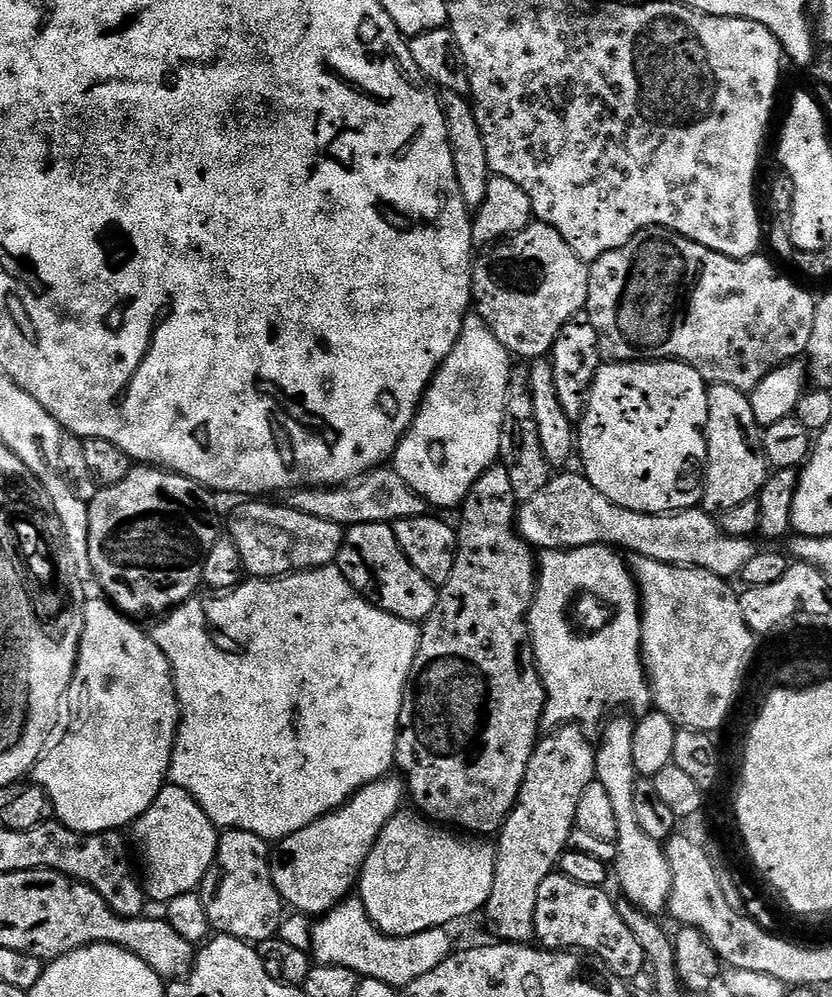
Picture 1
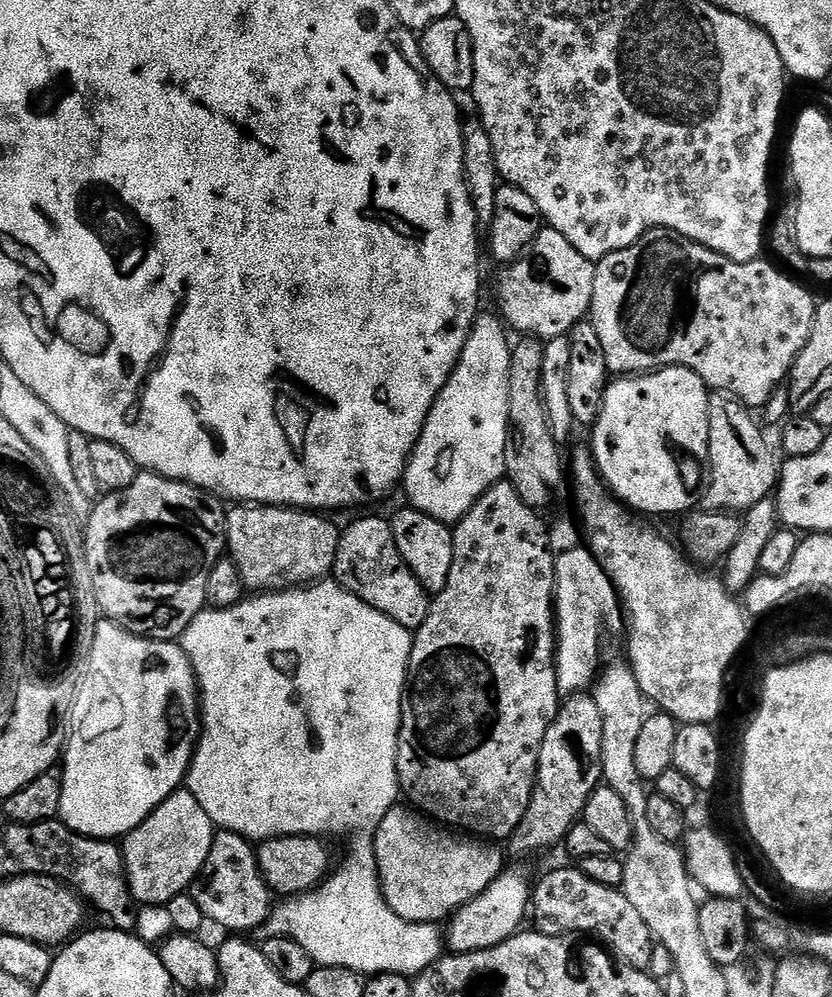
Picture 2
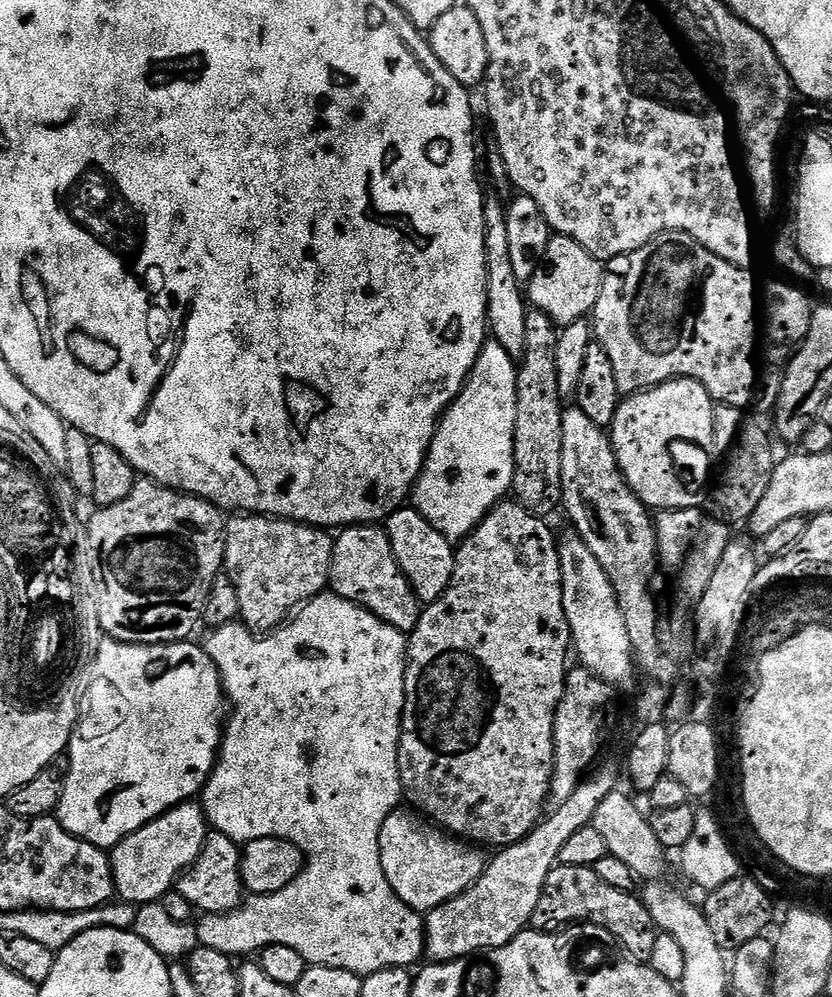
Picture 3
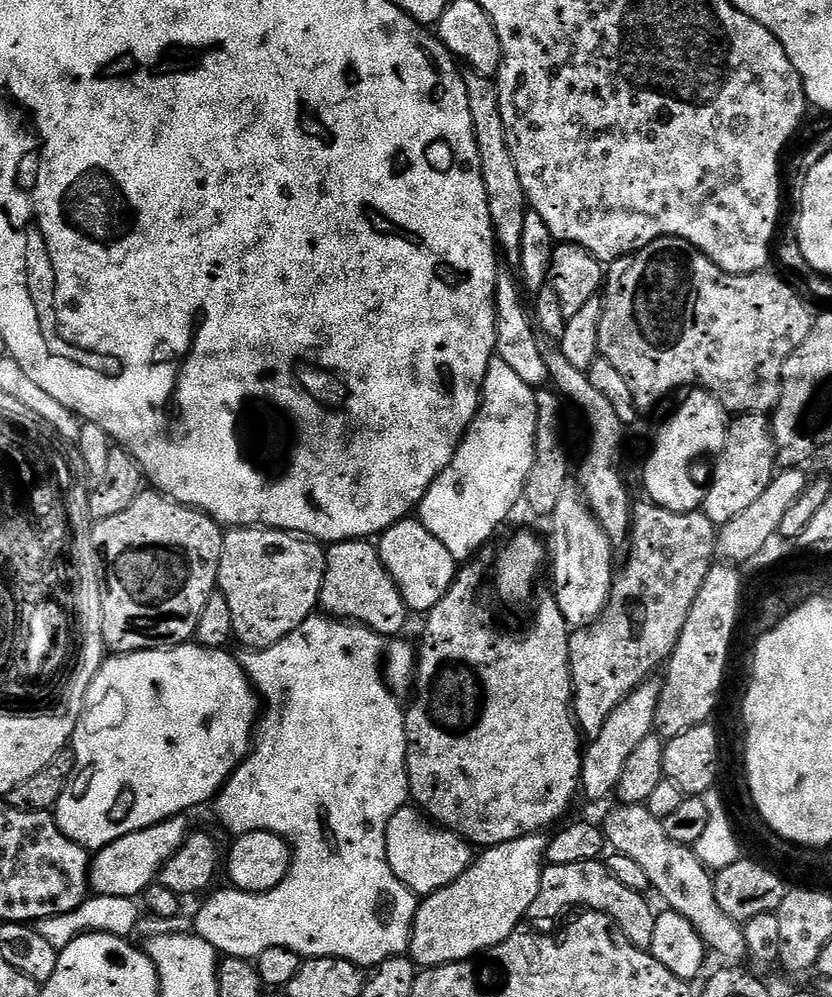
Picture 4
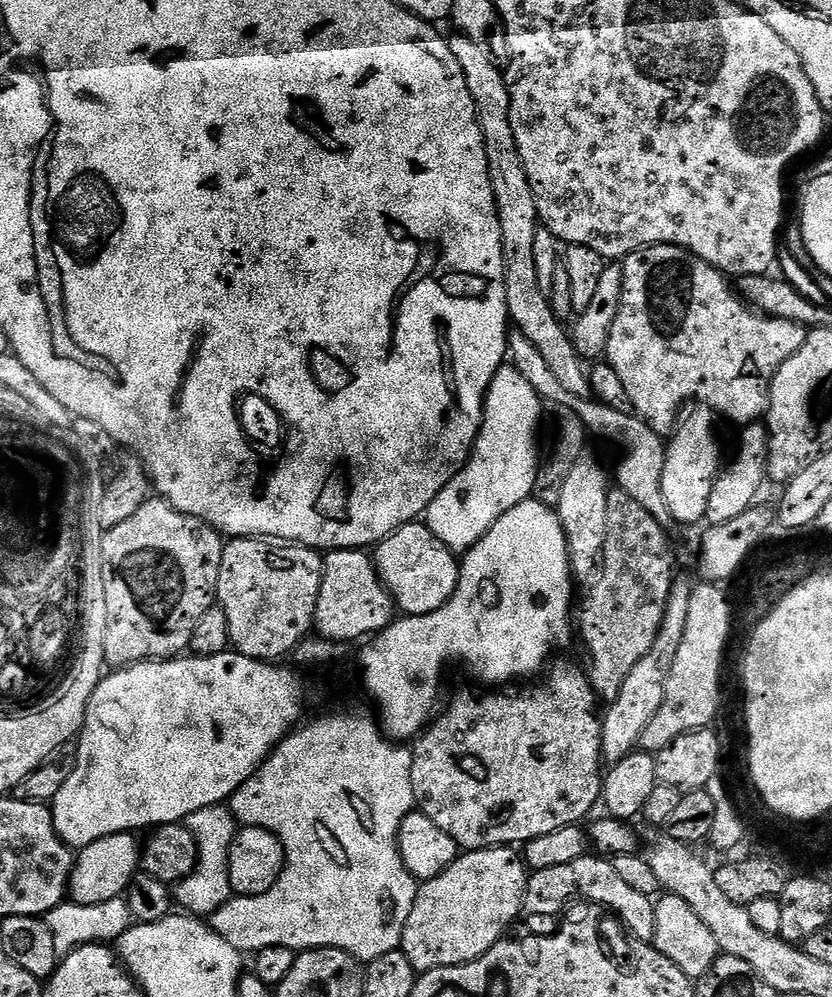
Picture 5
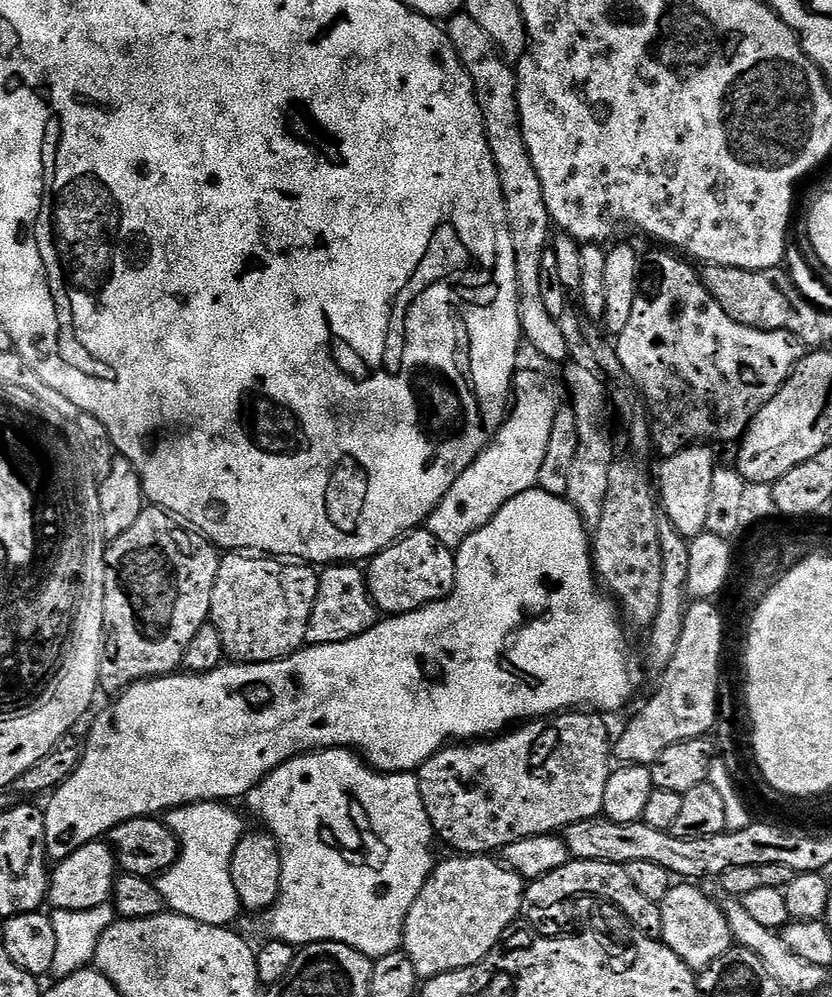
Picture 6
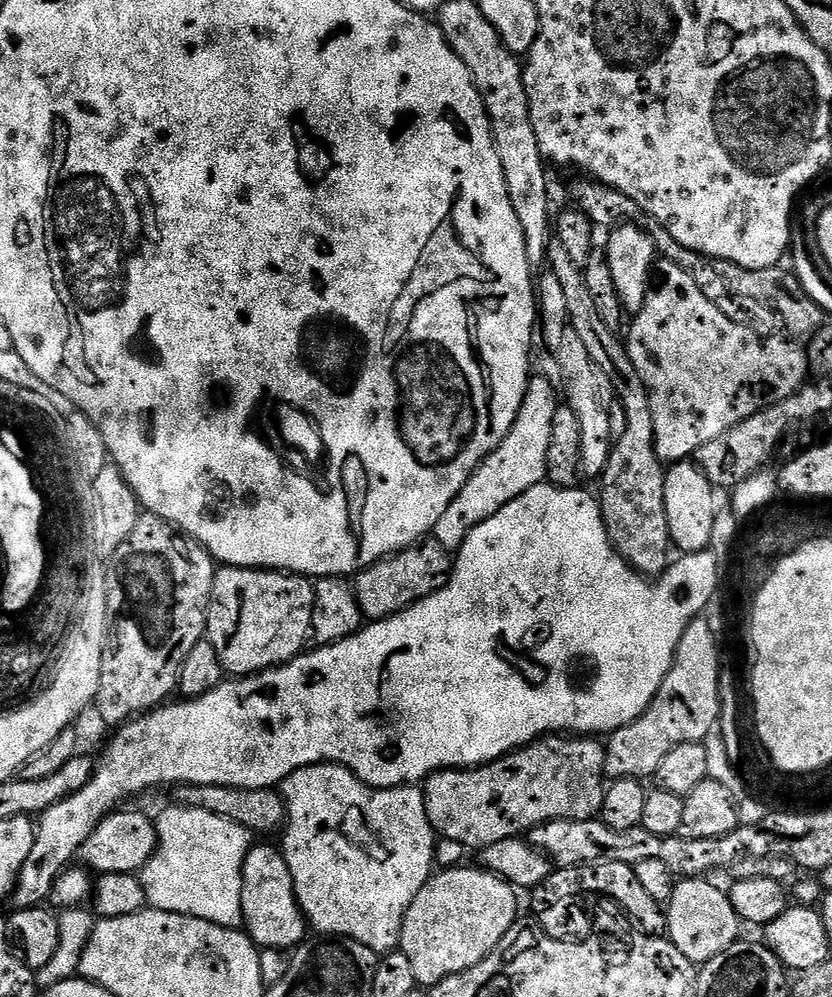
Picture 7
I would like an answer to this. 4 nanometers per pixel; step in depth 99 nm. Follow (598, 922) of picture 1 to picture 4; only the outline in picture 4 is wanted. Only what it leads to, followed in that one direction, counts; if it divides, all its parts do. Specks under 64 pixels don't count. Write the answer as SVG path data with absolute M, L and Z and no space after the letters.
M570 862L569 864L548 864L542 874L542 882L538 886L538 898L530 906L527 919L556 920L567 914L571 908L601 912L606 914L626 934L626 938L635 948L651 949L654 942L654 930L657 909L648 905L649 897L643 892L630 890L630 886L622 886L618 878L608 869L607 863Z

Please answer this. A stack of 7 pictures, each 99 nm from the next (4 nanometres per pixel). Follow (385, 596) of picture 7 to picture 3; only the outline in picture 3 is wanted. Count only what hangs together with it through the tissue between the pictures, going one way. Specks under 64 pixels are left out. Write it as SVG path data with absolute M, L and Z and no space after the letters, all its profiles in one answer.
M412 506L402 507L388 517L386 531L394 558L421 605L427 606L442 598L454 574L456 548L453 541L447 540L441 532L434 530L434 526L430 526L430 522L426 522L426 518L422 518L422 514Z

